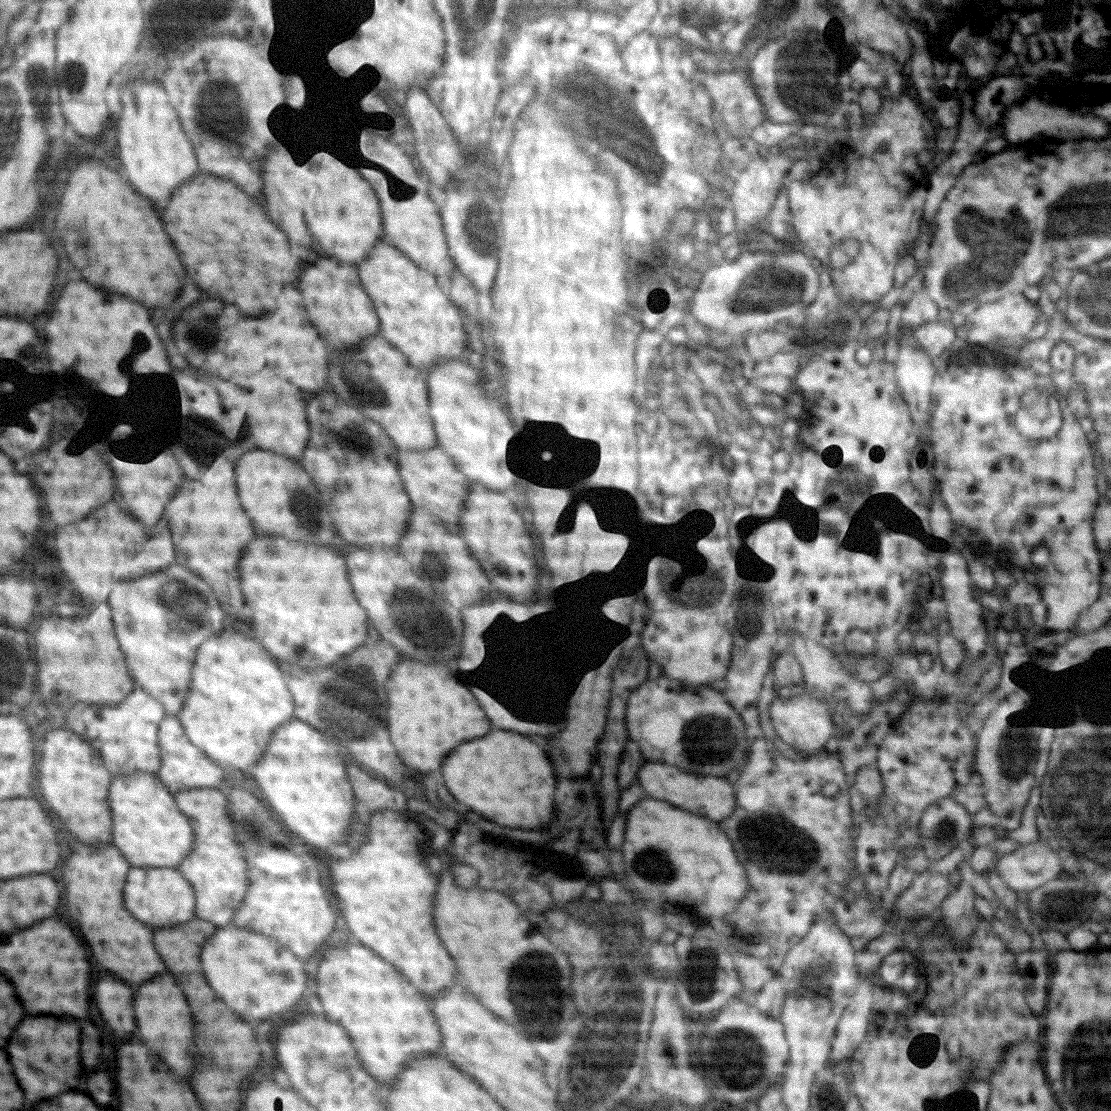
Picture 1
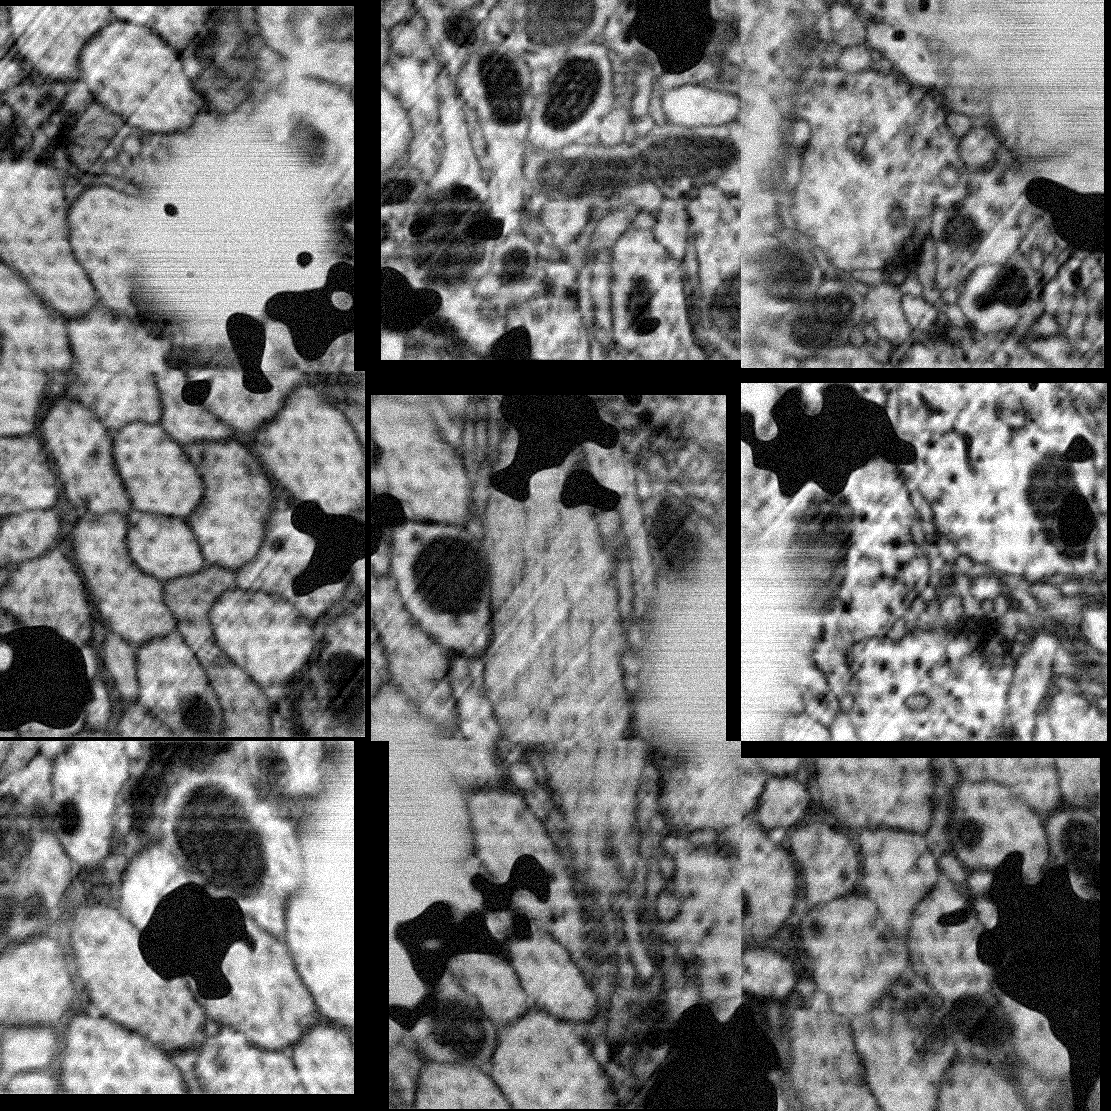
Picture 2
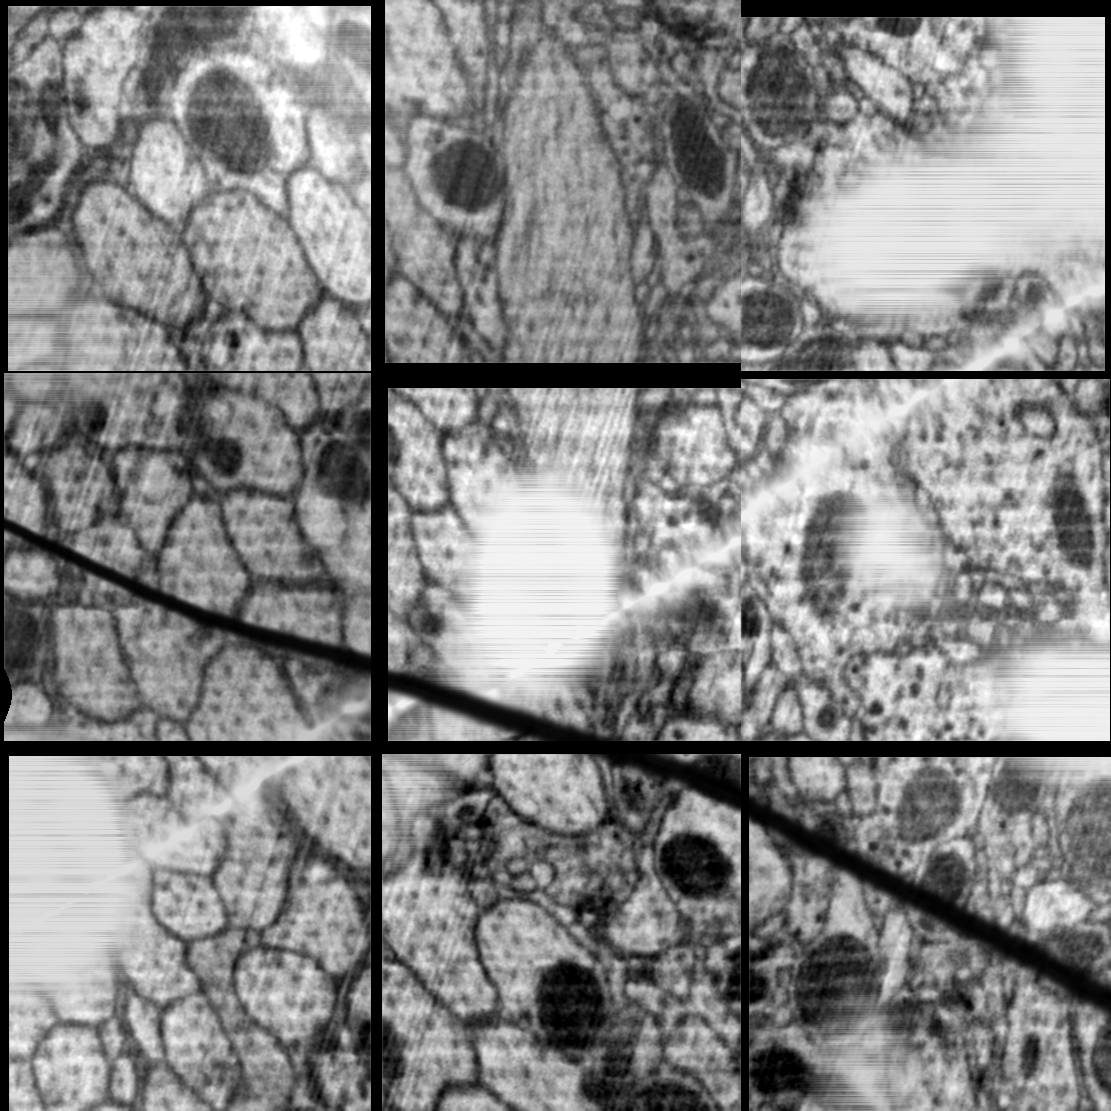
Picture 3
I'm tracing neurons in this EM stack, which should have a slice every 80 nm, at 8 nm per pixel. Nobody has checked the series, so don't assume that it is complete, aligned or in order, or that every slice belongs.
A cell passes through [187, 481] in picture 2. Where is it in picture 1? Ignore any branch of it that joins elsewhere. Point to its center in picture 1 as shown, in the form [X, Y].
[148, 829]

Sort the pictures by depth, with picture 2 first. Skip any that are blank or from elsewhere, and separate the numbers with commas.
2, 3, 1

